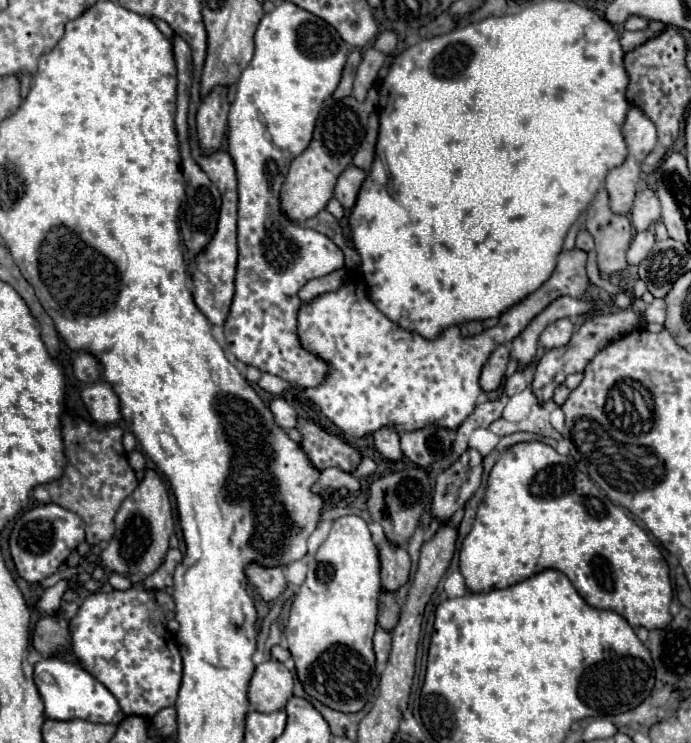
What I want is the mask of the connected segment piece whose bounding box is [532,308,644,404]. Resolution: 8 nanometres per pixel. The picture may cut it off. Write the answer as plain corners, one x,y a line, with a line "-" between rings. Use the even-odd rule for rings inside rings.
620,310
618,314
600,314
600,316
594,316
590,318
588,322
584,322
580,326
578,332
574,332
572,340
564,346
564,348
556,348
556,350
548,350
542,360
538,362
536,366
536,372
534,372
534,380
532,380
532,392
536,396
536,400
540,404
544,404
544,400
550,400
554,396
554,390
558,386
564,384
566,376
568,374
574,374
574,372
582,372
586,368
586,364
592,360
592,356
604,348
606,344
618,340
620,336
640,328
640,320
644,318
642,312
634,312
634,310

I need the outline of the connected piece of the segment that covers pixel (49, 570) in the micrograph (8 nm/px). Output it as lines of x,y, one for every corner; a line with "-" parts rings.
40,504
26,510
14,524
10,534
10,552
16,572
30,584
52,576
70,552
84,540
84,522
76,512
60,508
58,504

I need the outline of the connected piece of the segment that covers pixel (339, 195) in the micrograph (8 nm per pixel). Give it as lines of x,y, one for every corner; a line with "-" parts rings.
348,166
340,178
336,180
336,188
334,188
334,198
342,204
342,208
350,210
356,202
356,196
358,196
358,190
362,186
366,178
366,172
356,168
356,166

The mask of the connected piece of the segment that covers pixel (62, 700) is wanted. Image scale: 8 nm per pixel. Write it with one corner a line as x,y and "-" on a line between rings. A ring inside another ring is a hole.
44,658
34,666
36,686
46,706
46,718
54,720
96,720
106,724
120,724
124,720
124,714
116,702
116,698
108,692
104,684
100,684
92,674
88,674
84,668
58,660
58,658

